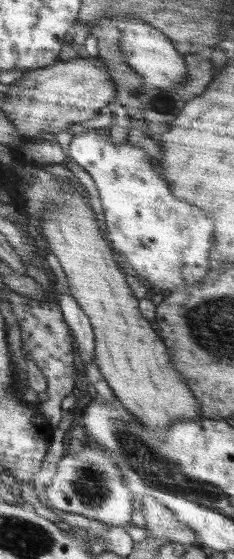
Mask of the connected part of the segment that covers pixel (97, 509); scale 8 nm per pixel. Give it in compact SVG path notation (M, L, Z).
M85 442L78 452L65 452L56 465L56 474L44 487L46 501L52 509L82 515L114 526L131 522L133 503L137 497L128 489L122 470L114 464L110 452L100 445Z

